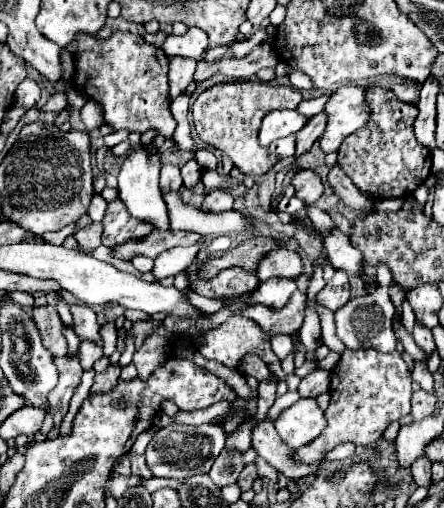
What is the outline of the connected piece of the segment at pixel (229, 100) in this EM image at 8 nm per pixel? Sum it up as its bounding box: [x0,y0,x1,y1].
[192,82,302,174]

